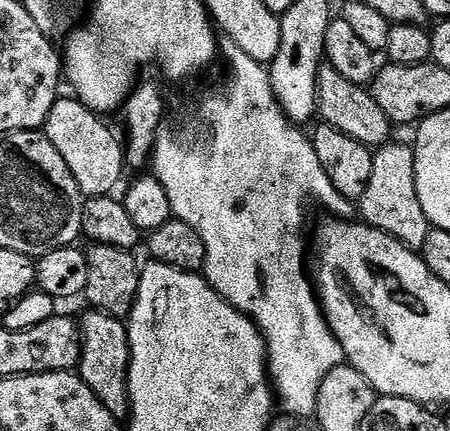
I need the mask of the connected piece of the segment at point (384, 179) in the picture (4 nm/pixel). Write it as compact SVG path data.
M393 143L381 146L372 155L373 169L369 184L359 199L360 217L366 225L393 236L417 252L423 248L431 225L417 196L414 149L410 145Z

